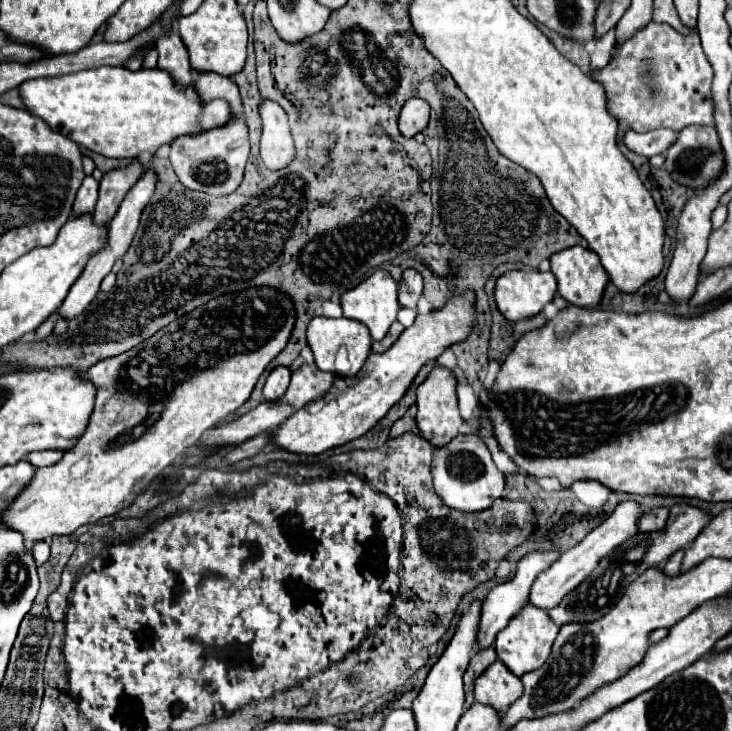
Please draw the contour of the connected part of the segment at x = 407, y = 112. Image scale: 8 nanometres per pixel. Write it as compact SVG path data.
M409 99L399 115L399 131L403 137L413 137L423 131L429 121L429 105L423 99Z

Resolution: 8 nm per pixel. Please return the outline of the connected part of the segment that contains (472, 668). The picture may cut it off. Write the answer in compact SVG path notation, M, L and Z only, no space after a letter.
M493 647L481 649L481 651L477 651L477 653L471 657L469 667L467 667L465 675L463 675L463 681L465 681L465 697L467 697L465 707L471 707L471 703L473 703L473 681L475 681L475 677L479 677L479 675L481 675L489 665L493 665L495 661L497 661L497 653L495 653Z

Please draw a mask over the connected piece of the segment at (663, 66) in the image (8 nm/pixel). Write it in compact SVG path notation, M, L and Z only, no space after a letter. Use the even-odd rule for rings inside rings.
M649 21L643 29L635 31L633 37L619 43L615 47L615 57L607 63L607 67L591 71L591 77L605 87L611 113L619 121L629 123L629 127L637 133L647 133L663 127L679 133L689 125L715 125L715 103L711 95L713 69L701 49L697 35L683 37L671 25Z

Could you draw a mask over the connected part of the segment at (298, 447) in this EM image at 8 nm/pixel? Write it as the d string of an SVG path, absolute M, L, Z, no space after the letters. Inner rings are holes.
M473 293L453 297L437 313L419 313L415 323L405 329L385 353L371 353L357 375L337 377L335 387L323 407L317 411L309 411L307 407L299 409L293 417L279 425L273 437L273 445L289 449L291 453L319 455L331 447L345 445L365 435L403 397L413 377L427 361L435 361L451 343L463 341L463 337L467 337L473 317Z

